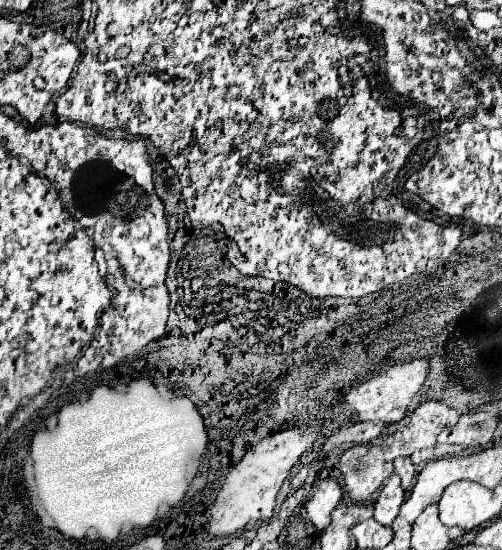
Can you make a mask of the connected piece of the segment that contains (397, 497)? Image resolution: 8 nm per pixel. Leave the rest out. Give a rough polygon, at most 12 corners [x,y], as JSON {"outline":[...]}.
{"outline":[[399,475],[381,489],[375,503],[375,519],[391,525],[405,501]]}

